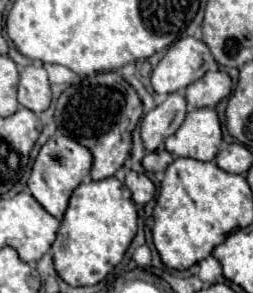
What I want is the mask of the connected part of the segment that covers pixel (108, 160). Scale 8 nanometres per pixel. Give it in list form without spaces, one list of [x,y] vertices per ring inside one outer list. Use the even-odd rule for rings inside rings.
[[[115,72],[95,74],[83,78],[79,84],[69,86],[57,100],[55,122],[57,128],[87,146],[93,154],[91,178],[103,180],[113,176],[131,152],[131,134],[137,120],[143,116],[143,104],[137,92]]]

